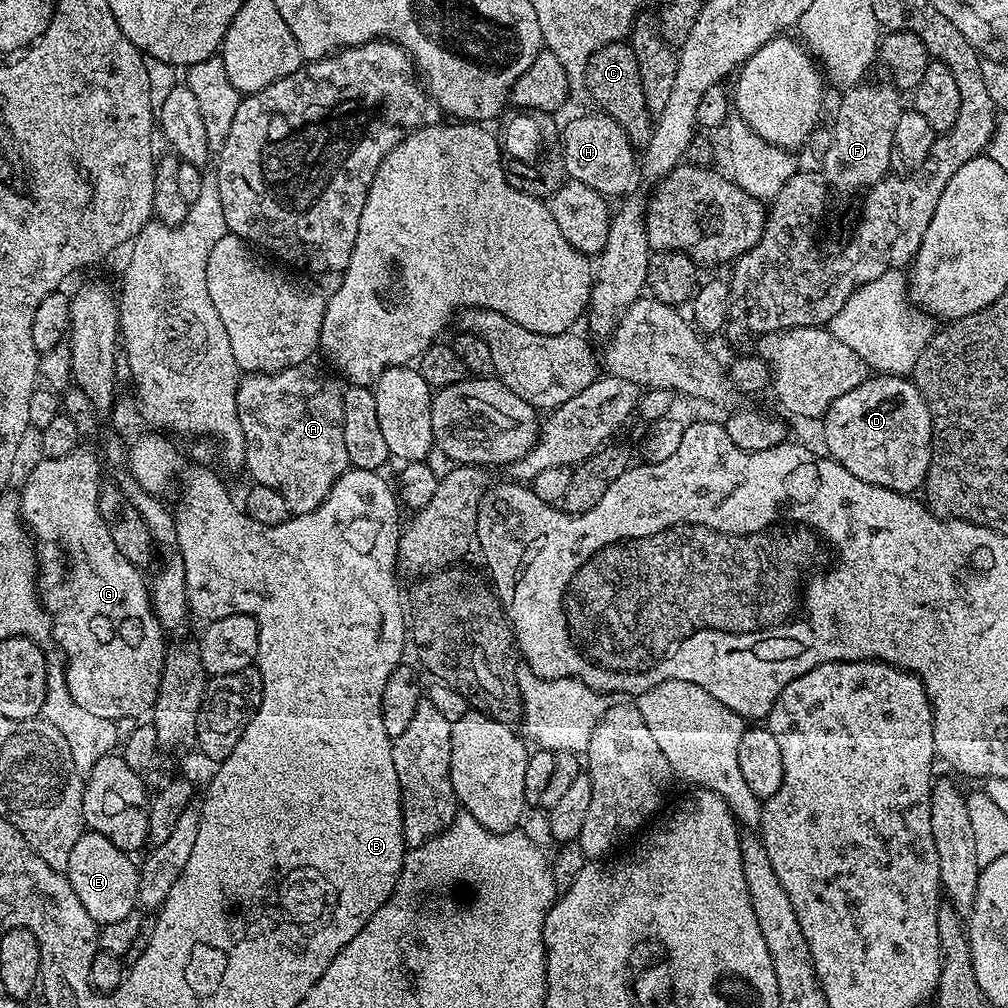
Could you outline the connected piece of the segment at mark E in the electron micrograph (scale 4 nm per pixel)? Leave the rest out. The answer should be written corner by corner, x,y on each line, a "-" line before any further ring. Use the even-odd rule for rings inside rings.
86,830
74,844
64,872
83,909
94,918
97,925
118,922
137,909
140,873
137,863
132,860
129,853
114,846
105,835
91,830

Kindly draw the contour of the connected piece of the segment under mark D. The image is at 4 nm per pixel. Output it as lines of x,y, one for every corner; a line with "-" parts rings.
883,374
869,375
868,379
854,386
854,390
842,394
842,398
834,398
832,405
824,411
822,423
827,455
846,466
854,478
862,478
862,482
870,482
895,492
912,494
923,489
932,457
932,415
911,379

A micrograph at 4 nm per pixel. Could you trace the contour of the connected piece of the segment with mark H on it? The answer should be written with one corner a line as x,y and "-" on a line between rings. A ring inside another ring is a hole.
592,110
592,113
589,116
580,116
577,120
572,120
567,125
566,123
562,128
562,143
564,146
564,170
567,176
567,179
577,180
578,182
582,182
582,186
590,186
590,190
598,190
601,196
605,198
613,198
612,196
620,196
623,197
625,194
623,192
628,192
632,188
632,183
637,183
638,180
638,152
637,149
633,148
632,144
626,138
626,134
622,130
622,126
618,126
618,122
614,122
614,118
610,118
609,116
605,116
603,112
599,110

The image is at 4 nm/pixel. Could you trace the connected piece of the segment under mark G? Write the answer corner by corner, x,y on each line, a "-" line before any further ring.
77,446
74,451
69,456
63,456
62,458
40,458
40,461
32,468
32,473
24,480
24,489
21,492
18,492
18,499
20,502
20,519
23,520
25,529
30,533
31,539
35,541
34,547
38,553
38,597
39,603
42,605
43,611
46,613
47,619
48,616
52,619
50,621
50,636
51,639
56,639
56,644
58,647
64,651
64,656
62,656
62,663
64,665
64,676
66,678
66,685
69,687
70,694
77,706
81,707
83,710
86,710
87,713
94,714
95,717
106,718
113,720
115,722
128,722
133,718
131,716
140,716
143,714
151,713
154,702
158,698
158,686
160,685
160,679
162,678
162,666
164,665
164,658
166,655
166,643
164,644
164,639
166,639
166,634
161,628
158,618
154,614
152,609
152,598
150,595
150,584
146,579
146,576
143,576
141,569
137,565
132,564
126,558
122,558
122,554
118,551
118,546
114,546
114,538
110,538
110,530
106,530
106,522
102,522
102,514
98,510
98,502
100,501
100,489
102,487
102,479
100,480
100,464
102,468
102,460
99,455
96,456
91,452
90,449
84,448
84,446

